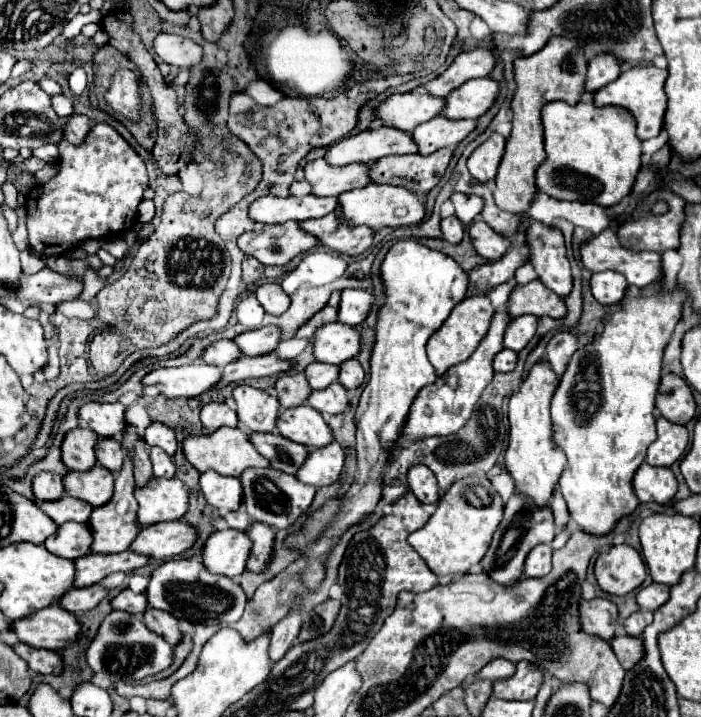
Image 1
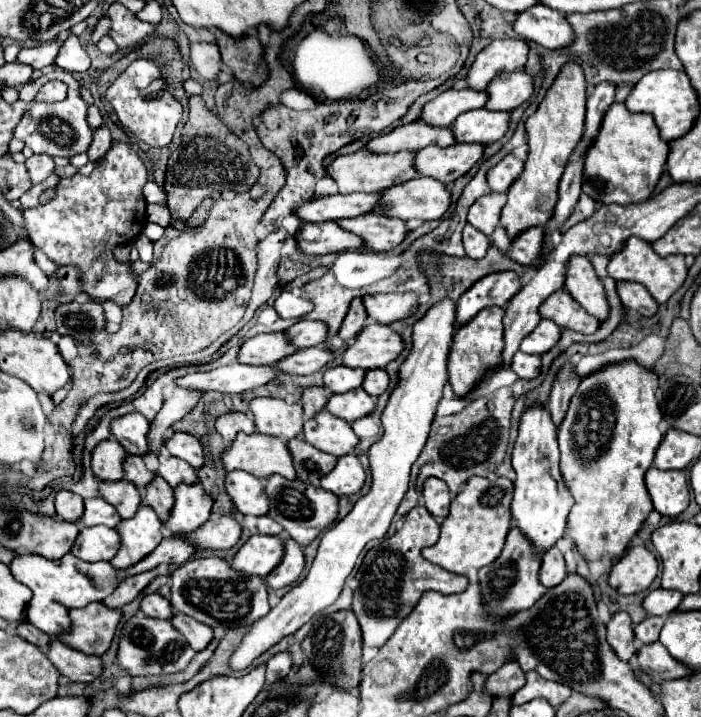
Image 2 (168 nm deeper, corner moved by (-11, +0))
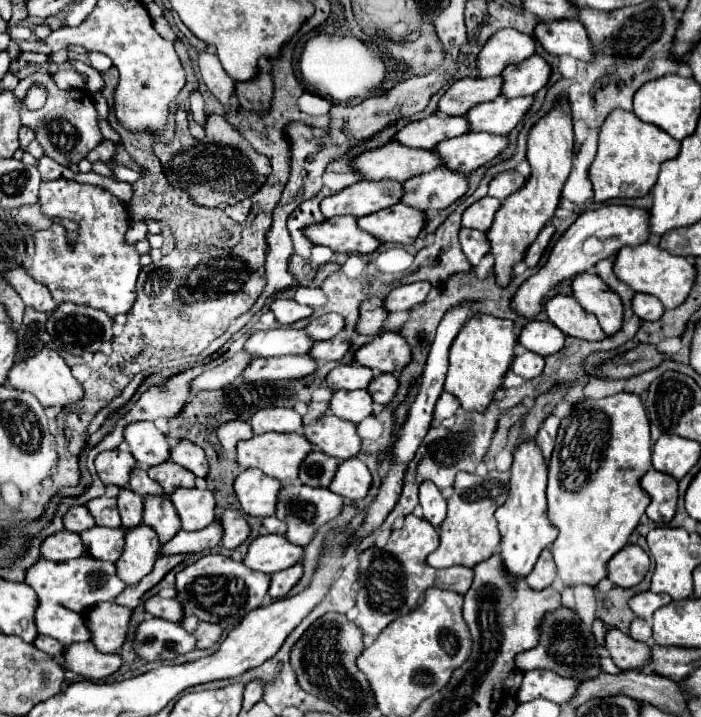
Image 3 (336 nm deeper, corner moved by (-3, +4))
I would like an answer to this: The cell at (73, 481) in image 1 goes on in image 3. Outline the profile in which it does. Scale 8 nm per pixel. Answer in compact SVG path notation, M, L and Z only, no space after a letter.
M121 488L119 498L117 498L117 506L119 506L123 528L131 528L131 526L141 524L143 498L139 494L133 494L129 488Z

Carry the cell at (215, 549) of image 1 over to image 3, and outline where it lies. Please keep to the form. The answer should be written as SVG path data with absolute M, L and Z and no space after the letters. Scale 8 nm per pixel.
M263 534L251 540L243 564L251 570L273 574L277 570L285 570L295 562L301 562L303 548L287 542L285 536L279 534Z

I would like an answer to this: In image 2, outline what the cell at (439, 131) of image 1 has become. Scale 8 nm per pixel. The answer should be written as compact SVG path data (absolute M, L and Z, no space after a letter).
M469 110L463 112L455 124L453 134L457 142L481 142L491 144L505 136L509 130L511 112L495 112L495 110Z

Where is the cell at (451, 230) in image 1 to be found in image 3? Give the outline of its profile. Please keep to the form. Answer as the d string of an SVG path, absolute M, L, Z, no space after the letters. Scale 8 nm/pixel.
M461 228L459 232L459 242L461 242L461 248L467 256L467 260L477 266L479 260L489 252L491 244L489 244L489 238L485 236L485 232L481 230L471 230L471 228Z

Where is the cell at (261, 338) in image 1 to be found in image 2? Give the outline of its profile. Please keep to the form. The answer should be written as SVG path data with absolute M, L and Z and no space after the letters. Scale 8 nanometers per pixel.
M299 320L289 330L285 330L293 346L299 346L299 348L309 348L325 342L327 332L329 332L329 326L325 322L311 322L311 320Z

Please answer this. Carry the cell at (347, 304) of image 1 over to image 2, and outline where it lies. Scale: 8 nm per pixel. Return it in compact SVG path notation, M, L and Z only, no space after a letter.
M391 292L391 294L369 294L363 298L367 314L379 324L391 324L409 318L419 308L419 296L415 292Z

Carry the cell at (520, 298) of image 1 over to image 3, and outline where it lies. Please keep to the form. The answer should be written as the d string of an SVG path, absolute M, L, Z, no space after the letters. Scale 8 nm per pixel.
M557 294L545 302L547 318L565 334L577 336L583 340L603 340L605 332L601 330L595 316L587 314L573 296Z

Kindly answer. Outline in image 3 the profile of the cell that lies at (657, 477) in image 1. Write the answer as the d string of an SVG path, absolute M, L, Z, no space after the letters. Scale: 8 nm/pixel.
M649 470L641 478L641 488L647 490L651 504L647 506L647 516L653 522L671 522L677 508L677 480L665 472Z

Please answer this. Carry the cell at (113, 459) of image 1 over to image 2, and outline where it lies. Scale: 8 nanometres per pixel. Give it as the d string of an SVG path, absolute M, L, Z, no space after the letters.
M127 456L127 460L125 460L125 478L129 482L133 482L143 492L143 488L149 482L153 482L155 472L147 470L147 466L143 464L143 460L139 456Z

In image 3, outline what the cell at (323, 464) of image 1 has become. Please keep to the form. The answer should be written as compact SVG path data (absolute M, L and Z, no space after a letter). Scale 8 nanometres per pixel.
M349 458L339 464L339 468L329 484L329 490L343 498L359 500L367 494L369 486L371 486L371 474L369 474L367 466L357 458Z

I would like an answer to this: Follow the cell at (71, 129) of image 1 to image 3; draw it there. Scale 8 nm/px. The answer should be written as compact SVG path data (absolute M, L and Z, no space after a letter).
M103 140L99 142L89 154L87 154L87 160L89 162L95 162L95 160L101 160L101 162L107 162L109 158L113 158L115 154L115 144L111 140Z

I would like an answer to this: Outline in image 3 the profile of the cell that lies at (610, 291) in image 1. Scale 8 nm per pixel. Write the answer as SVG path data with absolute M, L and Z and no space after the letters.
M635 294L631 306L641 320L659 320L663 314L663 304L651 294Z

